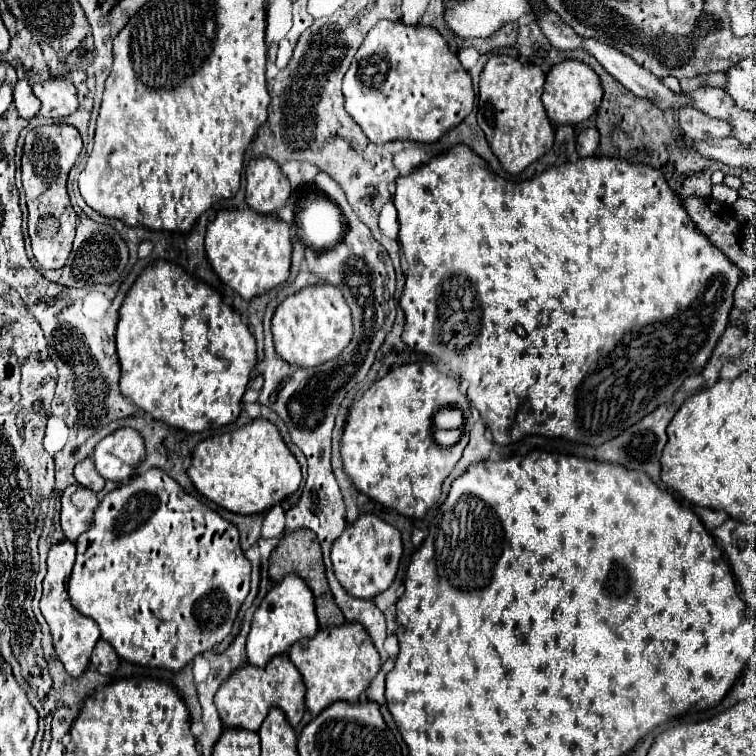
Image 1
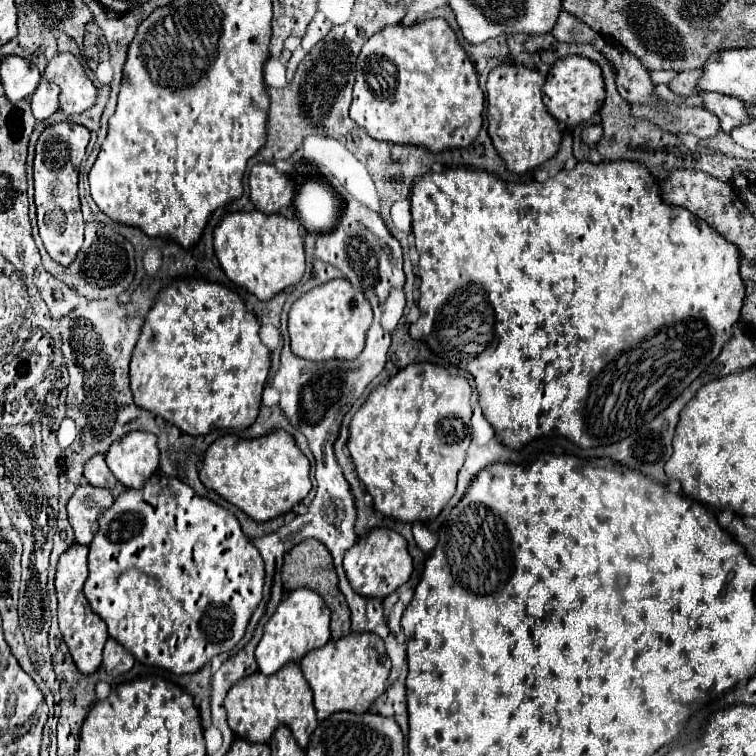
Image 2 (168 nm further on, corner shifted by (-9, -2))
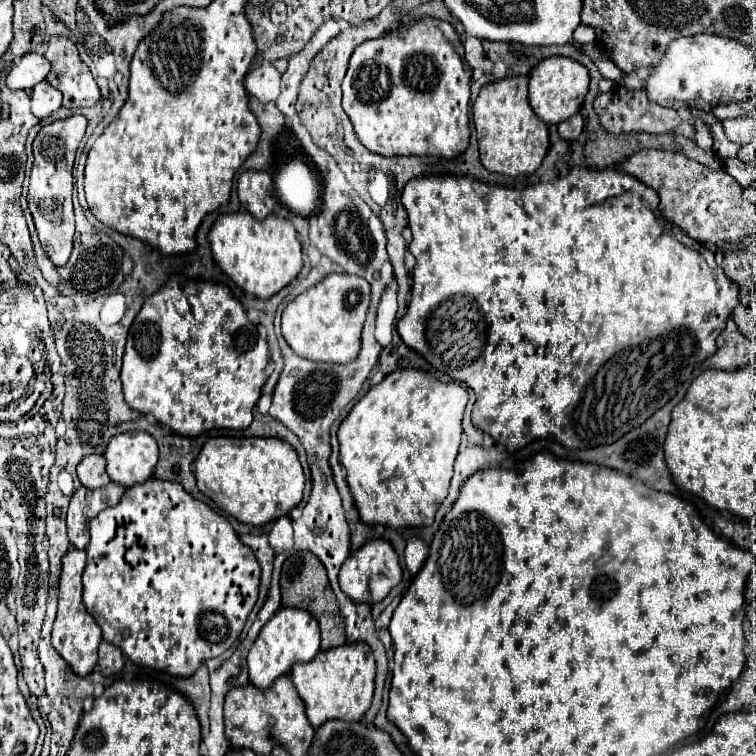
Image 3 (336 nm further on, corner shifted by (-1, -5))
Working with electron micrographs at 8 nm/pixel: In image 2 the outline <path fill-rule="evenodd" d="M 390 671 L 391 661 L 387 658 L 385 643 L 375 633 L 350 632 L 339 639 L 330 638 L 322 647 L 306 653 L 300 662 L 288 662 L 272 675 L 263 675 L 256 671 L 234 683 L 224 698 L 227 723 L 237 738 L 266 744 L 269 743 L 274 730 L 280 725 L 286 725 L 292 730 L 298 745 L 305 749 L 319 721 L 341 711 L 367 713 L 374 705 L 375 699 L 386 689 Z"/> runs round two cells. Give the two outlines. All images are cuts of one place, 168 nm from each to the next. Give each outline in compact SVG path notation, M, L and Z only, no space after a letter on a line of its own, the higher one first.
M350 632L330 641L304 655L299 662L306 682L312 688L313 702L319 721L328 716L348 711L367 713L375 699L386 689L391 671L385 643L375 633Z
M288 662L272 675L263 675L260 671L256 671L256 673L252 673L248 677L243 677L230 687L228 694L224 698L224 708L226 708L227 712L227 723L230 729L234 731L235 736L252 743L269 743L274 730L280 725L286 725L292 730L293 737L295 737L298 745L305 749L319 723L314 708L313 691L306 682L299 662Z

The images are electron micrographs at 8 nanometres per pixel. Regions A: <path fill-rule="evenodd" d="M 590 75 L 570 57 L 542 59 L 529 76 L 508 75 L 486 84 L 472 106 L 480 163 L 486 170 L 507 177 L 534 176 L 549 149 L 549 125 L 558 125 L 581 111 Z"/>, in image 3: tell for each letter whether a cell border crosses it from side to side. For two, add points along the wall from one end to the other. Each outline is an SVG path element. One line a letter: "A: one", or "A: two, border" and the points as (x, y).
A: two, border (528, 76), (527, 99), (529, 106), (548, 125)

